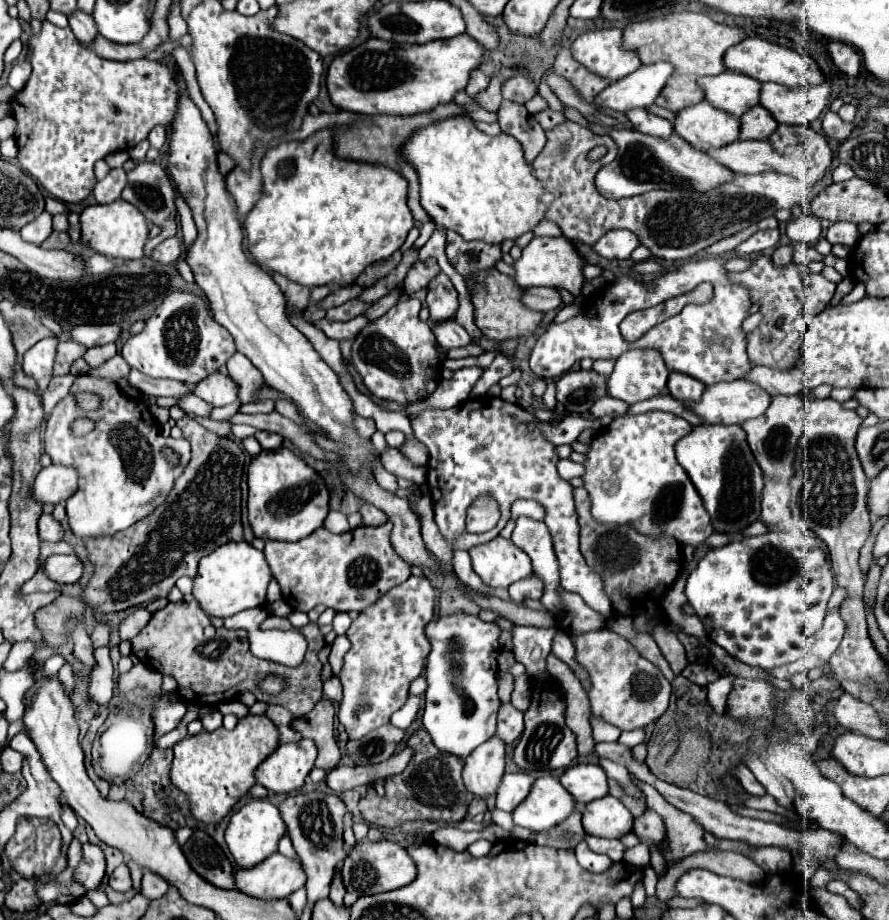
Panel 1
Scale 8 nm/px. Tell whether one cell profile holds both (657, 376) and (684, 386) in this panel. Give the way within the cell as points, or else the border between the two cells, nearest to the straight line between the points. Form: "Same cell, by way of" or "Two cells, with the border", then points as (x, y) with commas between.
Two cells, with the border (667, 392), (667, 381), (670, 372)

